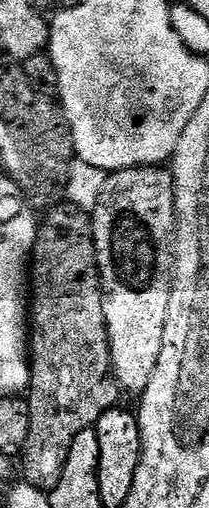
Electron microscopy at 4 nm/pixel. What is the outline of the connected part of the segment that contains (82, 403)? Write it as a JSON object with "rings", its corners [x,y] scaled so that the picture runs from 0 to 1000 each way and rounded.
{"rings":[[[316,407],[234,419],[191,437],[177,476],[148,508],[148,756],[129,787],[148,809],[148,848],[110,894],[115,945],[201,967],[244,967],[311,925],[340,872],[388,850],[450,843],[517,805],[589,781],[589,768],[536,740],[541,709],[522,654],[502,634],[502,594],[483,541],[464,526],[464,496],[445,484],[445,445],[383,411]]]}

